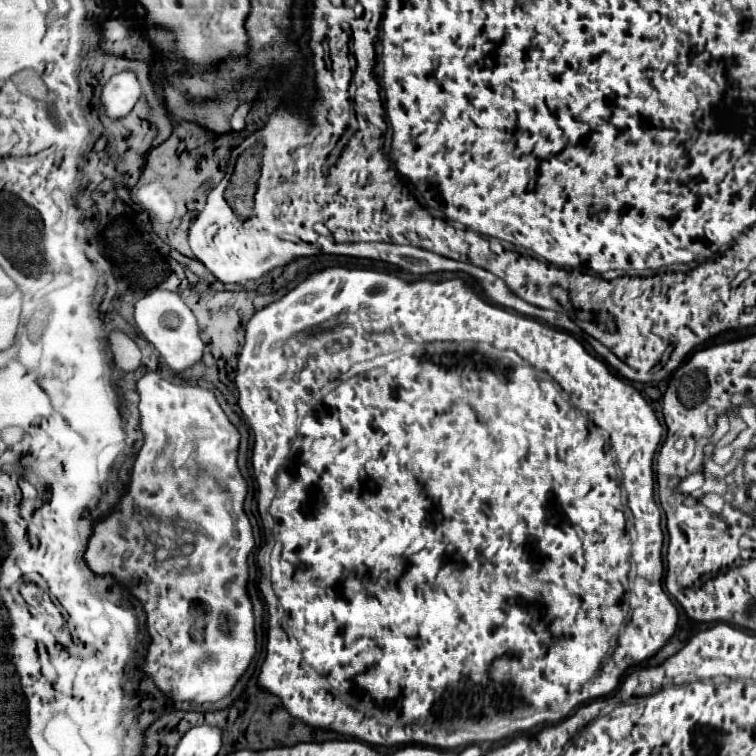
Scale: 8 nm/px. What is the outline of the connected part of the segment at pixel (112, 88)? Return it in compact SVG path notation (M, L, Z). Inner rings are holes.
M126 69L126 71L120 71L118 75L114 75L104 85L102 107L108 117L118 119L132 111L132 107L140 99L140 95L142 95L142 87L140 87L136 73L132 69Z

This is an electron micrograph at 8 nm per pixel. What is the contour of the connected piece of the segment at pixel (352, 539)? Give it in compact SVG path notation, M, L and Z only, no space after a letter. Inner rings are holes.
M326 267L322 271L310 273L304 281L300 281L284 297L280 297L278 301L274 301L274 303L270 303L264 309L254 313L254 317L246 325L246 343L244 343L242 353L238 357L238 369L236 369L234 383L238 389L238 407L242 411L242 417L244 417L246 425L250 427L250 431L254 433L252 469L254 469L254 477L258 483L257 506L258 511L262 514L264 532L268 533L265 544L258 552L258 564L262 575L259 580L259 589L269 611L268 641L266 641L268 653L266 653L266 661L264 661L262 671L260 671L260 677L258 677L258 687L262 691L278 697L282 707L292 717L300 719L304 725L314 727L314 729L334 731L346 739L364 741L364 743L376 745L376 747L412 745L416 741L414 745L428 745L428 747L452 751L452 749L460 749L460 747L476 745L476 743L484 743L484 741L498 743L502 739L510 739L518 733L531 730L540 723L562 721L564 717L568 717L568 713L574 707L578 707L586 699L612 693L618 687L618 683L620 683L620 679L628 667L640 665L646 659L652 659L672 639L672 635L676 631L676 623L678 623L678 611L676 611L674 603L670 601L670 597L662 589L664 533L660 527L660 509L654 501L654 473L652 473L652 459L654 459L654 453L656 453L660 439L662 439L662 425L656 419L648 401L642 397L642 393L630 381L612 373L610 367L602 359L590 355L574 335L560 331L560 329L554 329L550 325L544 325L544 323L530 319L530 317L523 319L523 315L519 313L508 311L508 309L498 307L494 303L488 303L488 299L484 299L472 285L468 285L464 279L458 279L458 277L450 279L450 281L442 281L442 283L432 283L426 279L404 281L398 275L380 273L380 271L372 271L372 269ZM624 611L631 611L631 615L629 615L631 618L622 631Z

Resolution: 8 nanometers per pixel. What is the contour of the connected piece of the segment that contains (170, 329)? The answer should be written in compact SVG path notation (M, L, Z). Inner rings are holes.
M158 287L154 293L136 301L134 307L136 307L134 317L136 317L138 329L156 347L156 351L162 355L164 363L172 371L182 373L202 359L204 341L200 337L198 321L196 321L194 313L190 311L190 307L180 299L180 295L176 295L172 291L162 291L162 288Z

